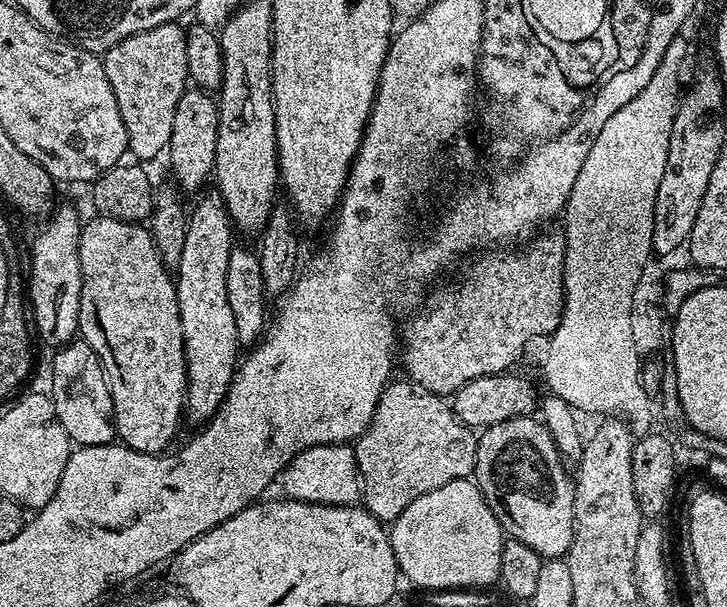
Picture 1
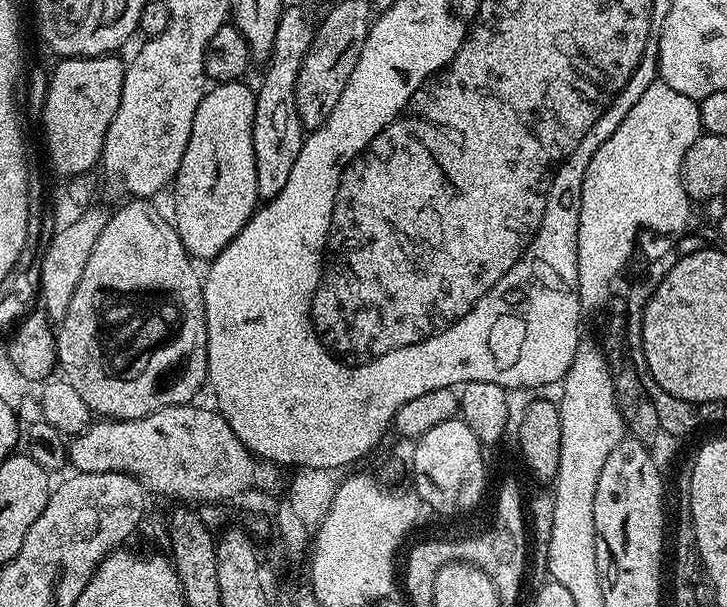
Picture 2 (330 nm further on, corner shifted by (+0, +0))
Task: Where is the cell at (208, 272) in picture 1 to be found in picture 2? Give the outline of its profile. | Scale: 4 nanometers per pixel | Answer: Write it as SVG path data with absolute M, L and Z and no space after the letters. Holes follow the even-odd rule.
M225 80L213 83L205 91L202 102L198 102L198 110L194 110L190 142L186 142L186 154L182 154L170 192L176 195L176 201L172 204L176 211L176 233L178 238L182 238L182 246L189 256L197 261L211 262L238 235L242 226L246 226L258 207L258 178L252 137L255 109L256 94L251 87L248 89L240 80Z

